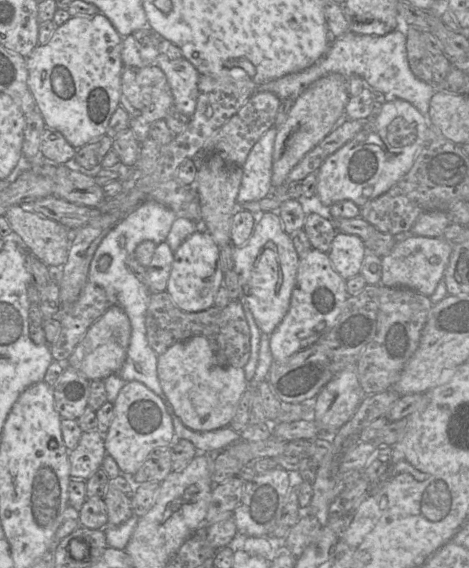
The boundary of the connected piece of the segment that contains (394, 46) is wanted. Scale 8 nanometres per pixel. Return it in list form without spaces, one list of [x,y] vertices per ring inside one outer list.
[[[404,26],[382,36],[347,32],[340,37],[331,38],[327,52],[310,67],[258,85],[256,92],[271,92],[279,99],[296,100],[313,82],[332,73],[340,74],[345,78],[359,76],[366,86],[382,92],[387,100],[394,98],[405,100],[429,119],[430,101],[436,92],[436,86],[419,80],[411,71],[407,58]]]

